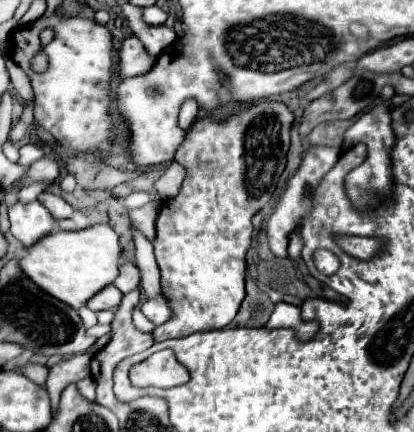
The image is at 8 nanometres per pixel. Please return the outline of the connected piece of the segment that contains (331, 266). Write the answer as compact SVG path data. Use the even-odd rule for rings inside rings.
M325 249L317 250L313 255L313 260L316 268L327 276L334 274L340 267L339 259Z

